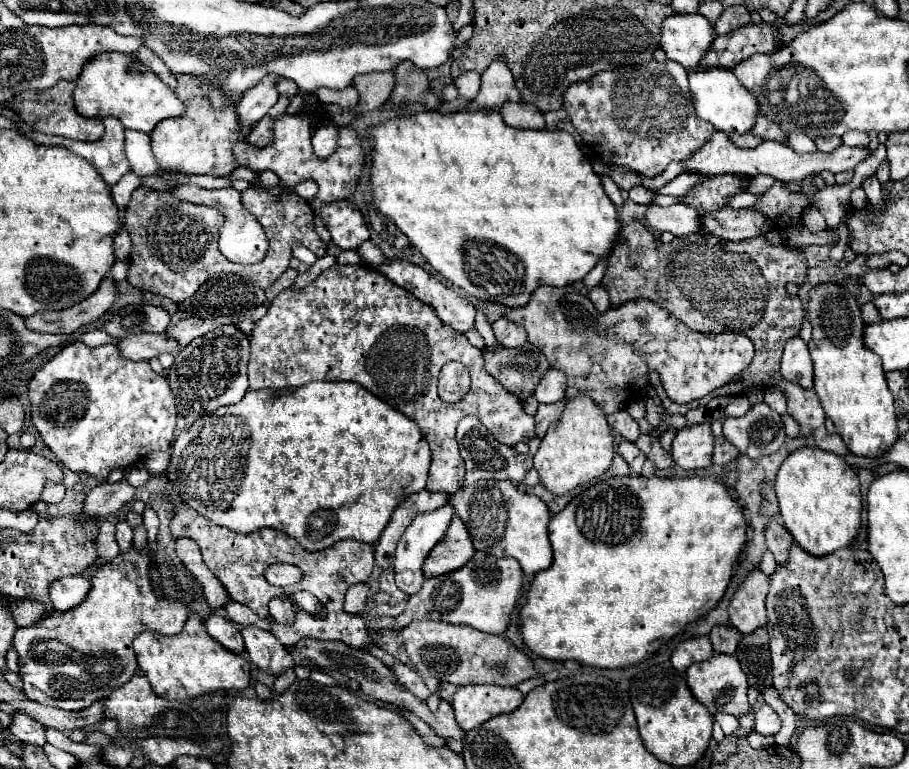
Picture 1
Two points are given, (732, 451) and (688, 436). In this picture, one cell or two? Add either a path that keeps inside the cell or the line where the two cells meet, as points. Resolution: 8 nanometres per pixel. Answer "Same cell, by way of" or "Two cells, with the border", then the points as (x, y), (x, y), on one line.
Two cells, with the border (713, 466), (712, 458), (716, 438)

